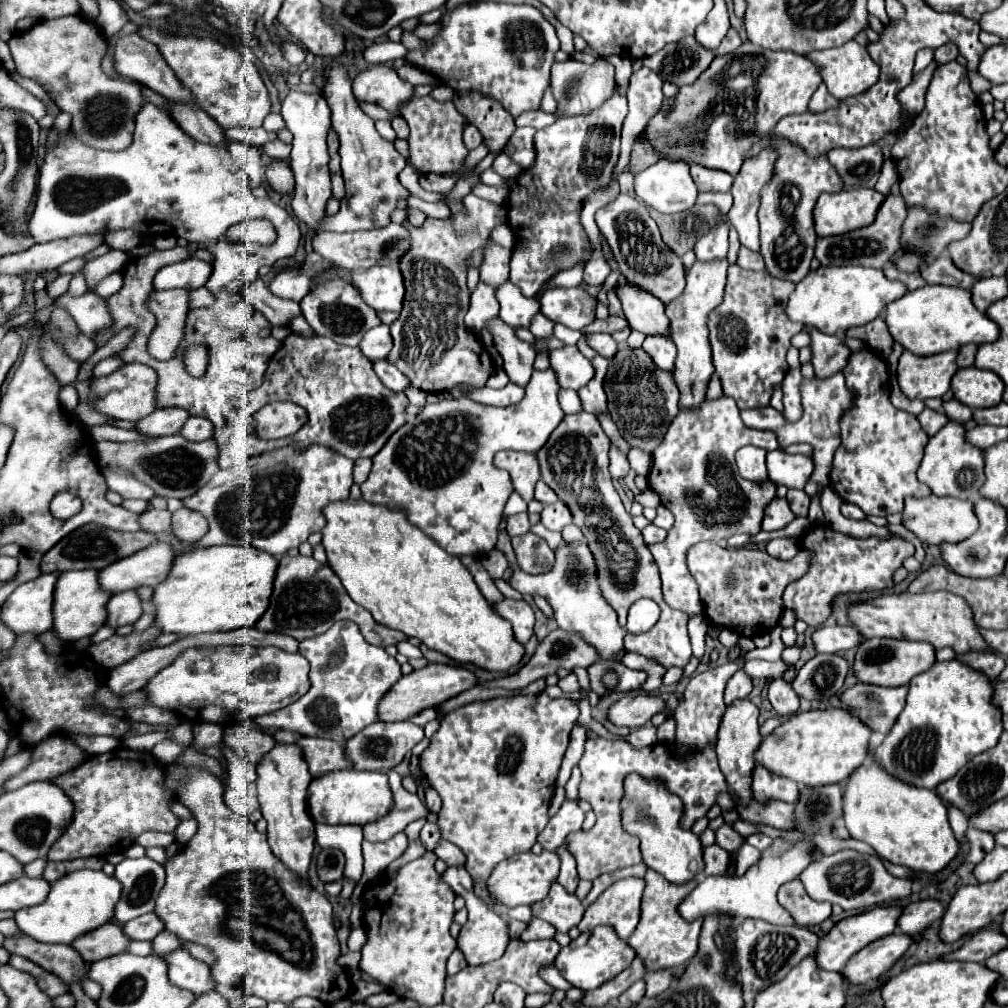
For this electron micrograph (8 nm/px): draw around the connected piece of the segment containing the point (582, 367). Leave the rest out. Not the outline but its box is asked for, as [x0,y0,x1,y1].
[550,345,594,389]

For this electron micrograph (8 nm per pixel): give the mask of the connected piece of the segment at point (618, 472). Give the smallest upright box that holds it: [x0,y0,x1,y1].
[608,447,630,479]

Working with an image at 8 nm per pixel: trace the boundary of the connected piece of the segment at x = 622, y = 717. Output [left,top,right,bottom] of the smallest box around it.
[608,693,666,727]

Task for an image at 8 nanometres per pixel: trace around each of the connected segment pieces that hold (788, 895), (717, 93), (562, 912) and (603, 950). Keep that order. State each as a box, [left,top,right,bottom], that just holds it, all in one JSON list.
[[778,881,832,927],[646,43,820,175],[532,883,584,933],[556,927,634,991]]

